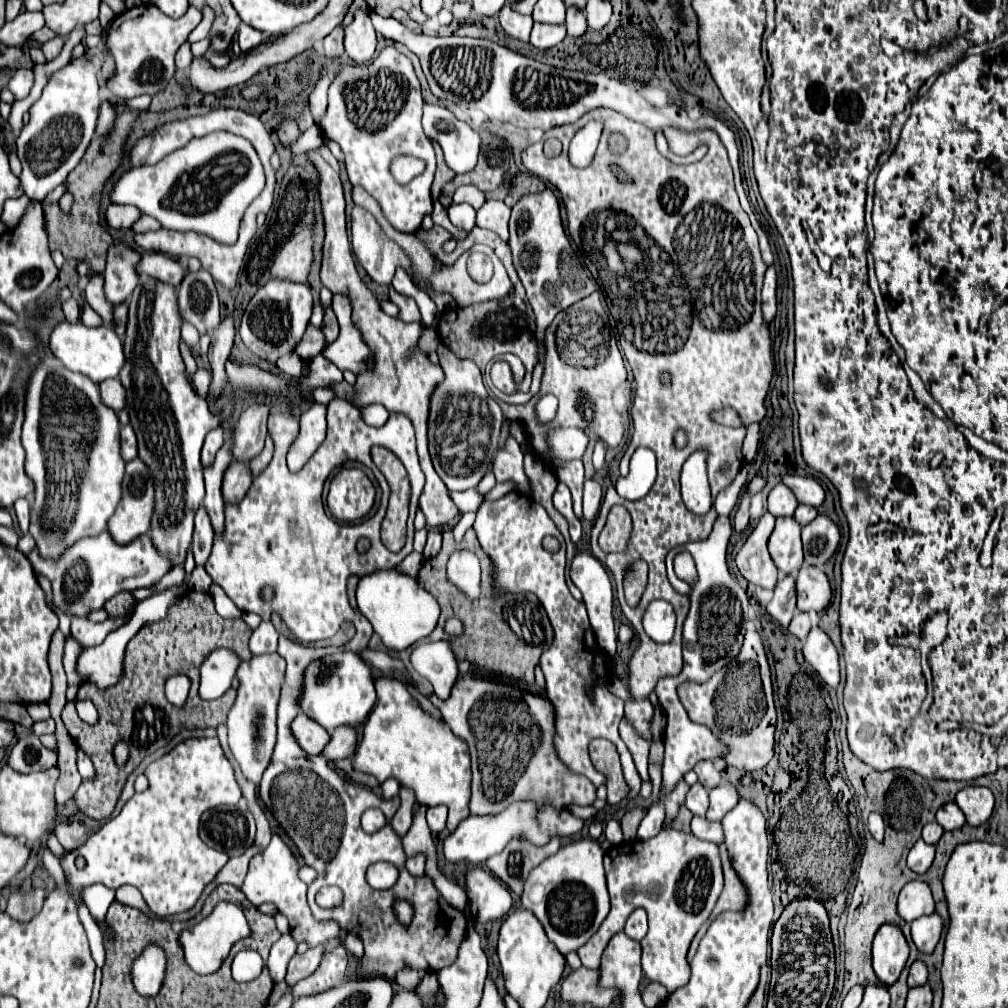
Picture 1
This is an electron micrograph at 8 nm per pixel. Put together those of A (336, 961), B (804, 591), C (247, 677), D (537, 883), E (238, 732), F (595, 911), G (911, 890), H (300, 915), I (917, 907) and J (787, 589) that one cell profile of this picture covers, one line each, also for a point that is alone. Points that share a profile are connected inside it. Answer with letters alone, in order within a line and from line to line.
A
B
C E
D F
G I
H
J

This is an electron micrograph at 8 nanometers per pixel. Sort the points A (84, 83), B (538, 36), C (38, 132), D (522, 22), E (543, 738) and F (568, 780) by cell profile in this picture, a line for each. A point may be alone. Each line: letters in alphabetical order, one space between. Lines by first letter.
A C
B
D
E F

